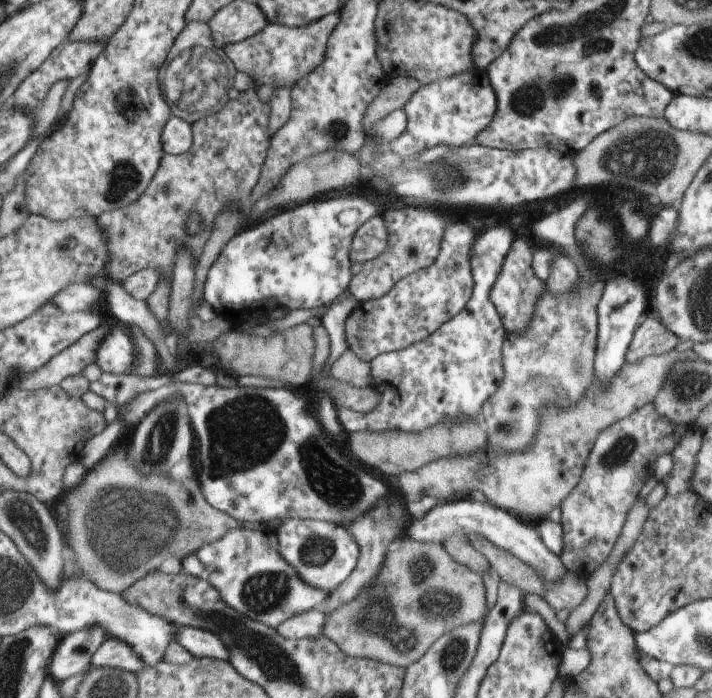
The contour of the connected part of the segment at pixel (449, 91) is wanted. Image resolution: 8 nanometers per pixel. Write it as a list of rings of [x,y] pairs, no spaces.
[[[486,69],[467,70],[461,74],[434,80],[432,84],[420,85],[402,106],[406,116],[405,130],[389,144],[388,149],[403,159],[411,154],[421,154],[435,145],[460,148],[475,144],[475,135],[491,122],[496,109],[496,96],[489,82]]]

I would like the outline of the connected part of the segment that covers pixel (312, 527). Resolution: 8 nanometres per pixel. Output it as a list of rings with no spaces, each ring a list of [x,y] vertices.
[[[285,519],[276,529],[270,526],[279,538],[280,553],[292,564],[300,577],[311,586],[326,594],[339,586],[351,573],[357,558],[357,542],[353,535],[335,522],[317,519]]]

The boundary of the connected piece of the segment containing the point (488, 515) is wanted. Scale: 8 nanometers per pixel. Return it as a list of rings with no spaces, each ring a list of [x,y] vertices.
[[[455,499],[437,504],[433,510],[429,510],[421,518],[409,518],[405,536],[419,542],[430,542],[442,544],[444,538],[451,535],[464,535],[475,532],[486,538],[491,544],[508,550],[519,560],[522,560],[529,568],[544,574],[548,581],[560,581],[564,577],[566,568],[561,564],[559,557],[551,554],[549,549],[541,542],[535,527],[525,525],[518,521],[513,514],[498,509],[486,501],[476,503],[467,499]]]

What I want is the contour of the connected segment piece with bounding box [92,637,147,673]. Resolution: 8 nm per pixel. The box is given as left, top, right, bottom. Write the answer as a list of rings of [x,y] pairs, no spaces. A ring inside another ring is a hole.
[[[109,637],[95,652],[93,666],[107,666],[107,668],[123,669],[136,673],[147,665],[133,652],[131,646],[121,639]]]

